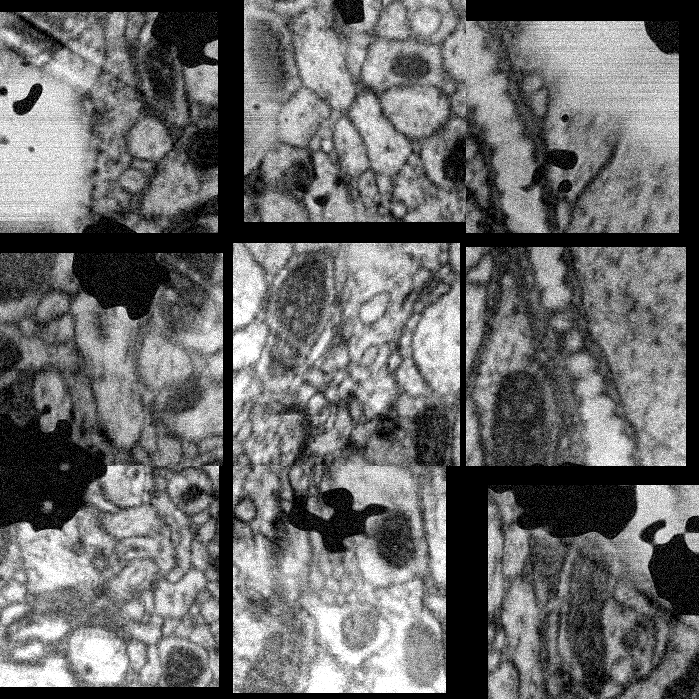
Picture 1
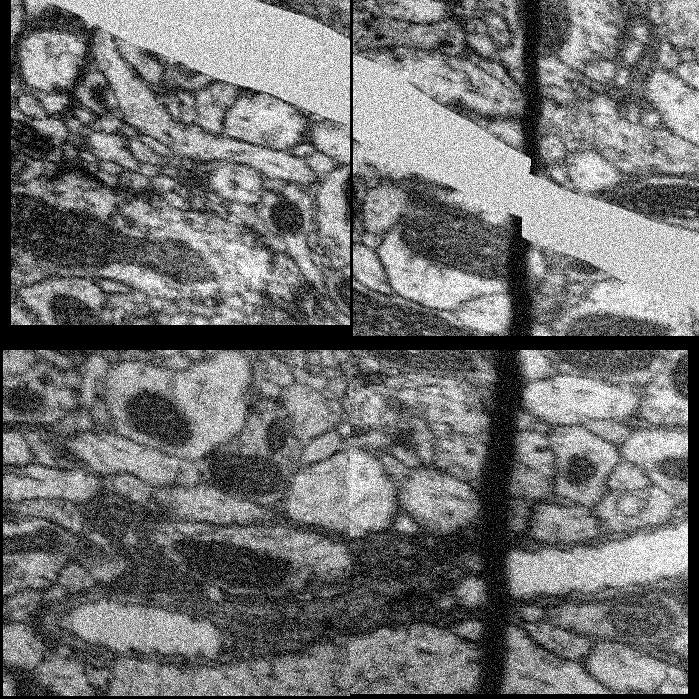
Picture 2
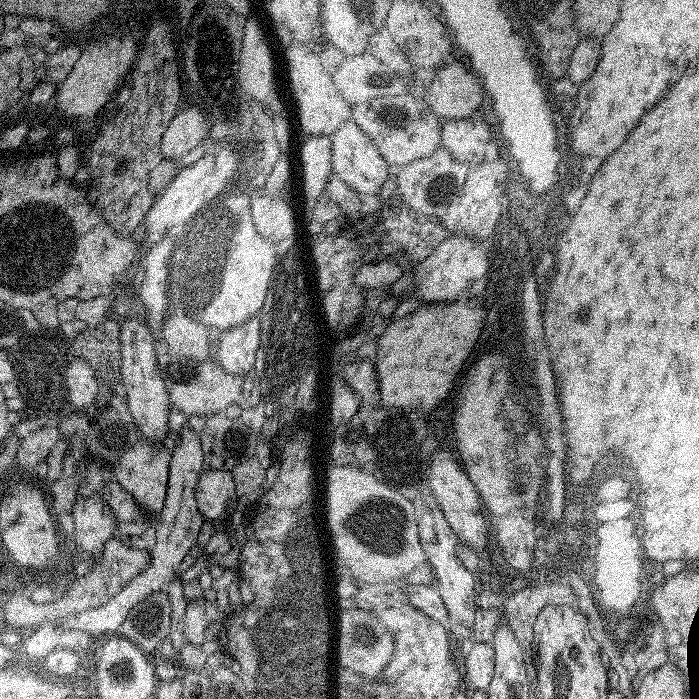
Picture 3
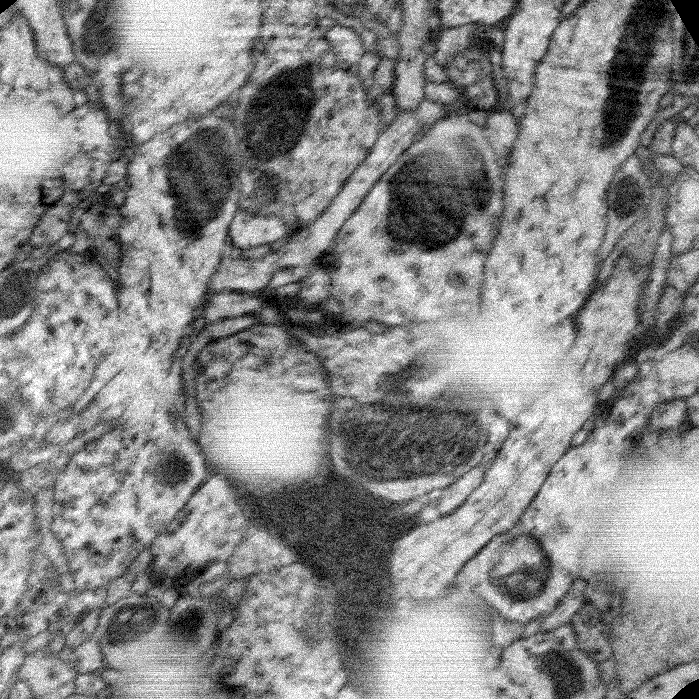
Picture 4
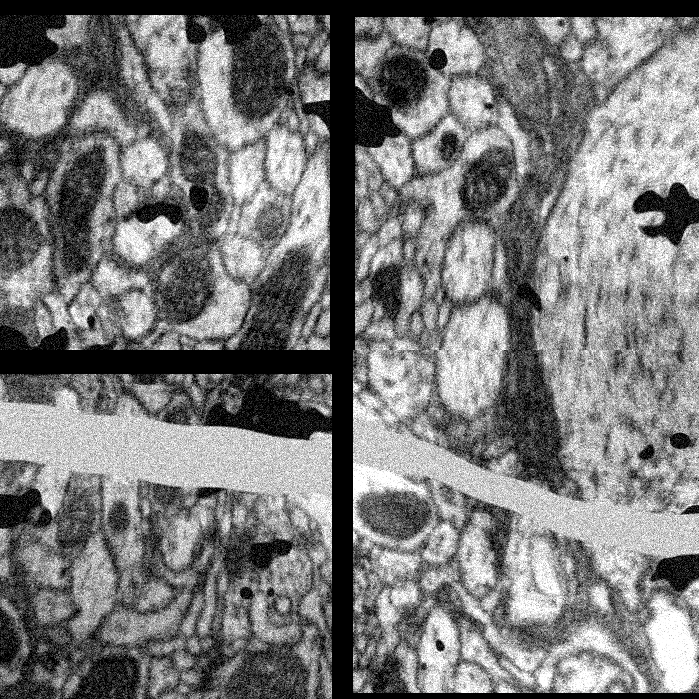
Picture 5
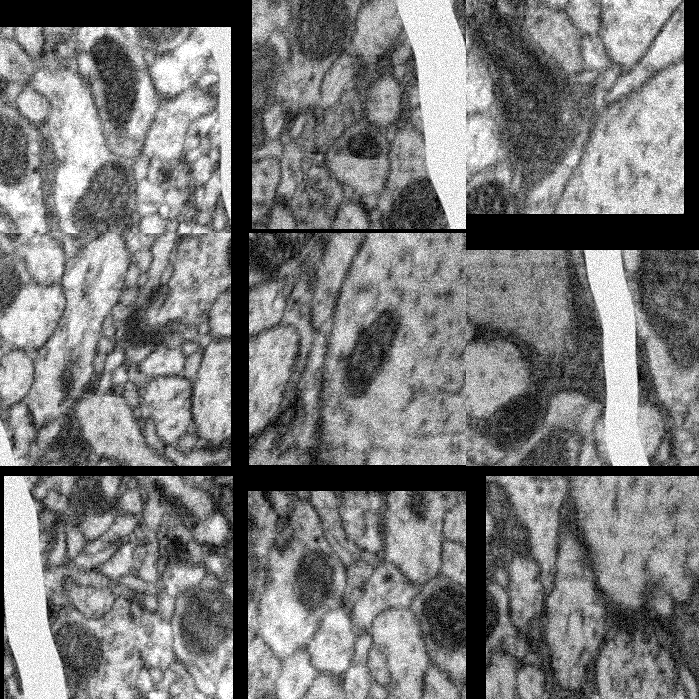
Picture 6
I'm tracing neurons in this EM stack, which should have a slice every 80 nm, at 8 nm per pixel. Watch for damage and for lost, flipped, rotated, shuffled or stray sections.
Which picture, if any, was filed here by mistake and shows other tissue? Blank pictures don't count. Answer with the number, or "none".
4

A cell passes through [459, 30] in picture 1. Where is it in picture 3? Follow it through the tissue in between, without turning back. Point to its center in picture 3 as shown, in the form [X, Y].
[455, 95]

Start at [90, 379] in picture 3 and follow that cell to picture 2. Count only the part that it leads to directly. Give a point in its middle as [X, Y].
[417, 7]

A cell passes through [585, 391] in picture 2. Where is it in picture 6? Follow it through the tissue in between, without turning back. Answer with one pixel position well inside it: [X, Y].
[397, 633]

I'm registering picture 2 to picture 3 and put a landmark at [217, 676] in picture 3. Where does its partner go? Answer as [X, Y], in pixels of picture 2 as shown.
[40, 161]

